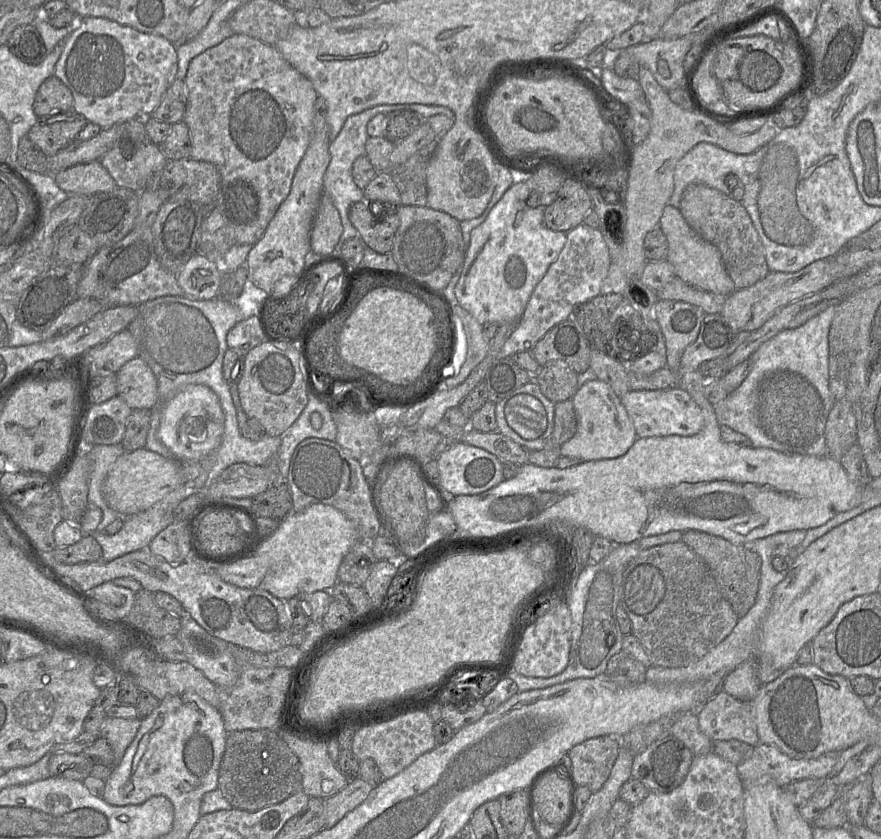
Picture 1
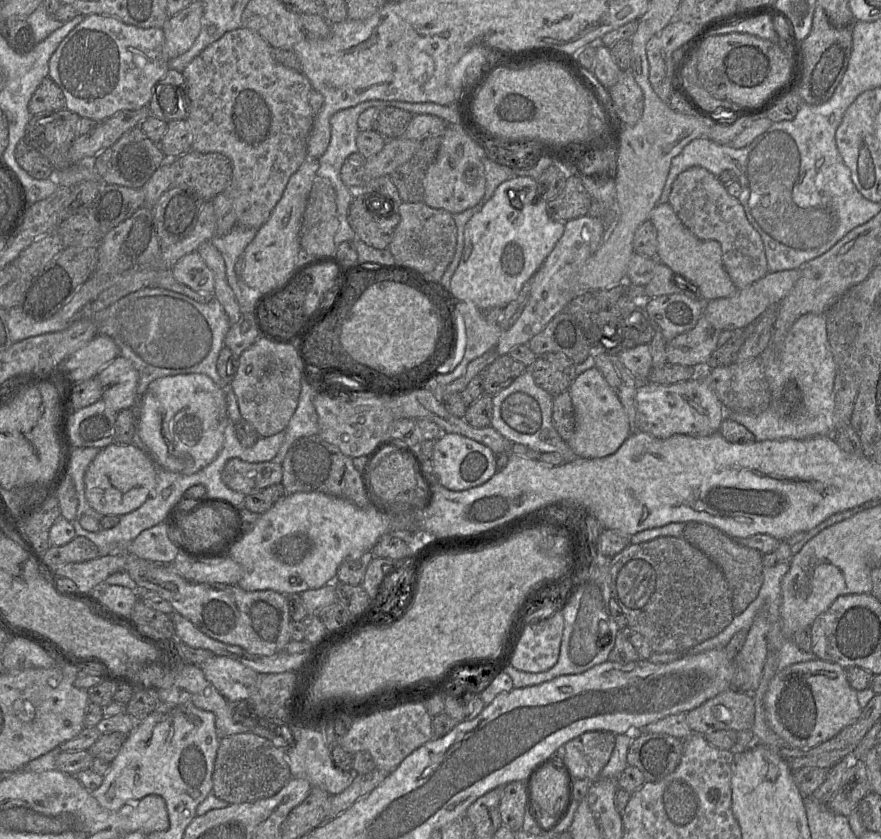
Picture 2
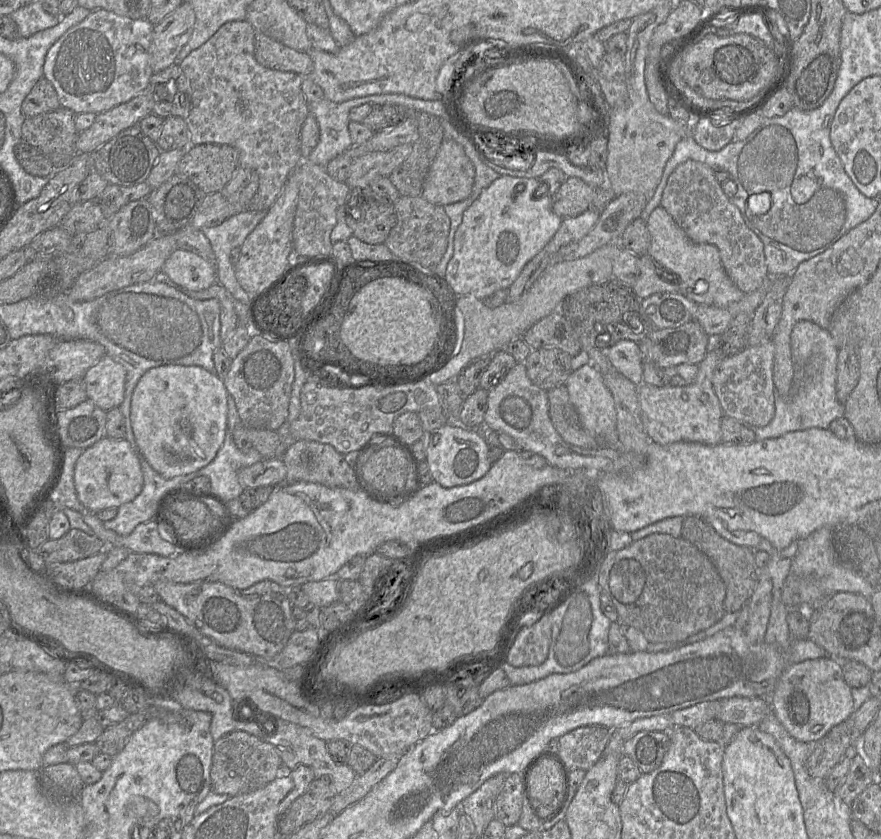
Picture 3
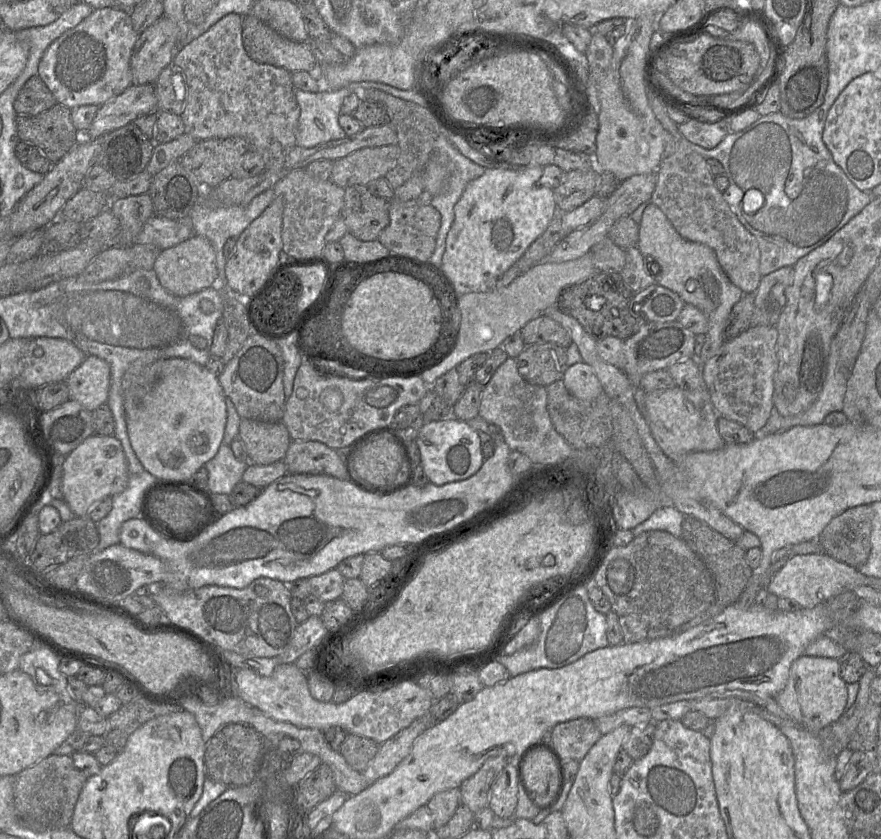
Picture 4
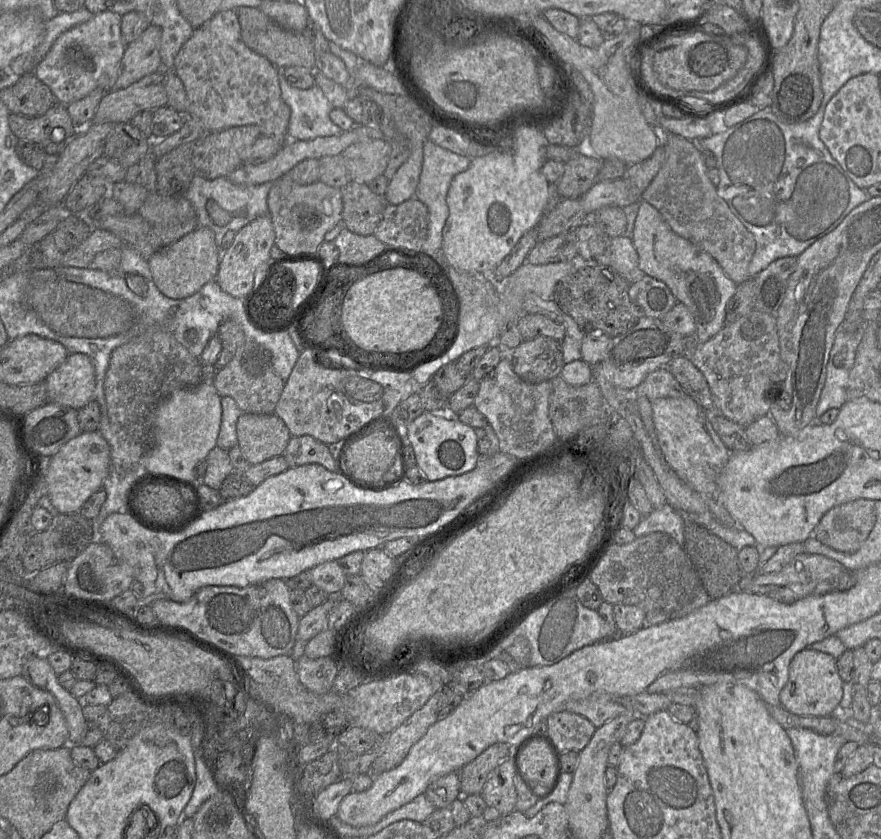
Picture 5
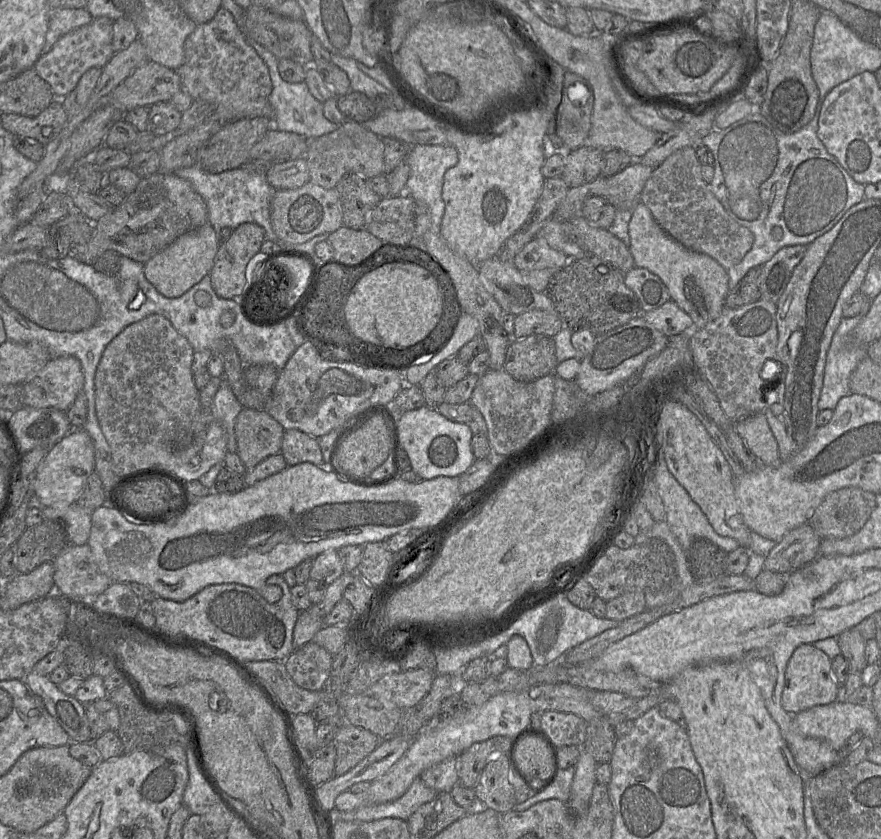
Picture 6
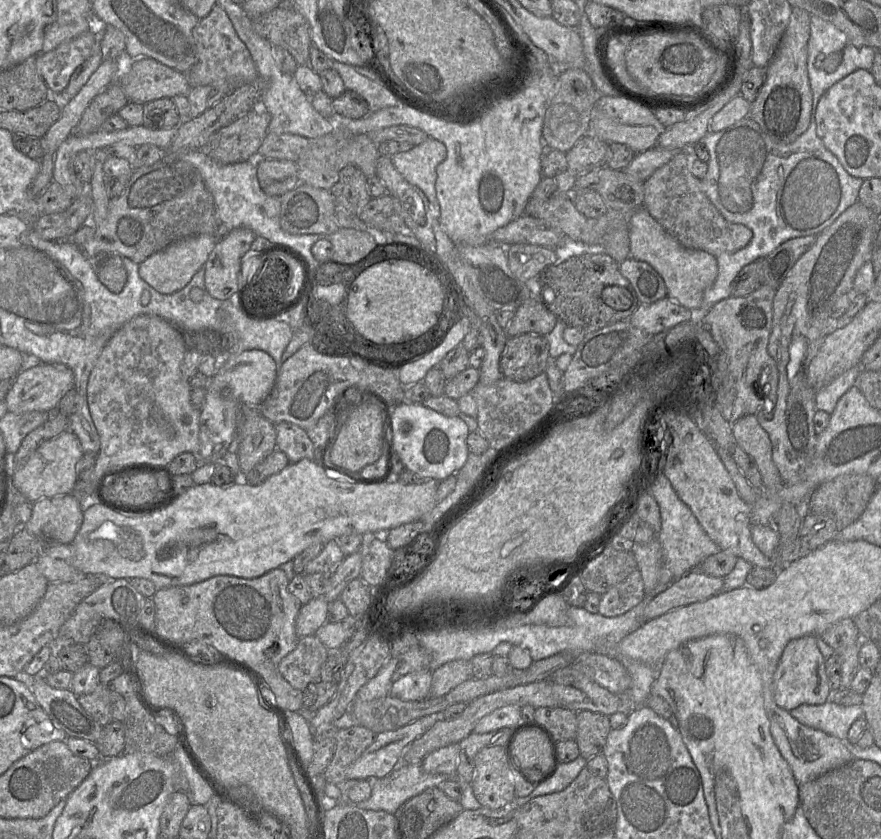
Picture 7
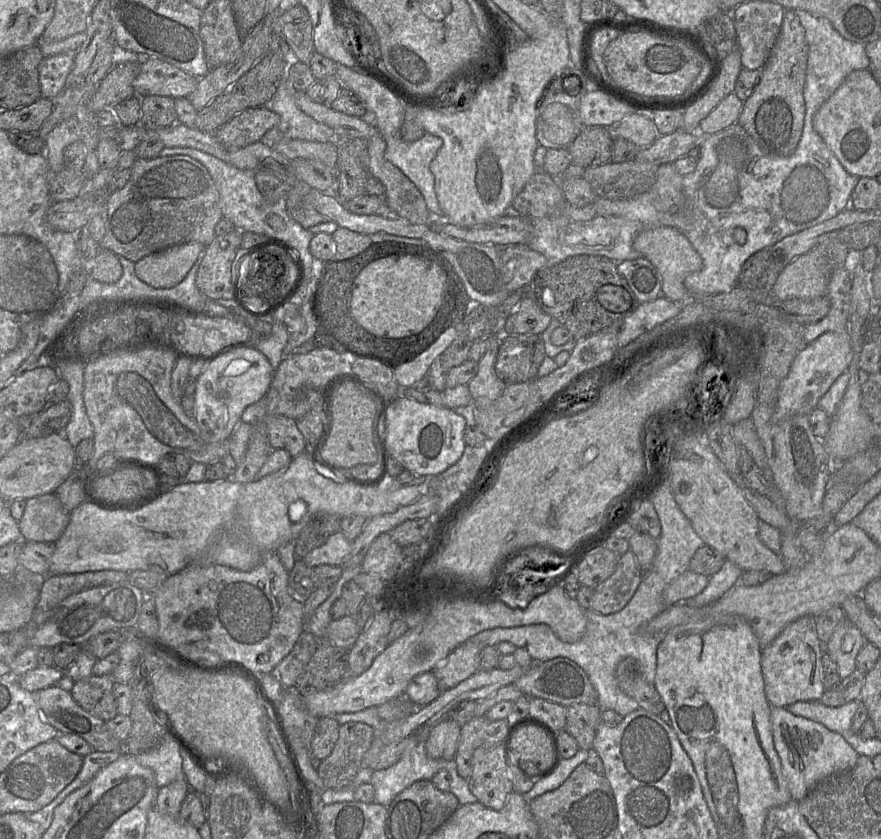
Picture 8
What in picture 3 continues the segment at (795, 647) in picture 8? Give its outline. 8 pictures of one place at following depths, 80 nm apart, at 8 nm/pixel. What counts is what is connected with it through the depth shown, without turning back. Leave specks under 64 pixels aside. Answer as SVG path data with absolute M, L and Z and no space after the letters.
M829 656L787 665L768 699L787 732L806 743L820 740L855 712L851 687L843 678L842 662Z

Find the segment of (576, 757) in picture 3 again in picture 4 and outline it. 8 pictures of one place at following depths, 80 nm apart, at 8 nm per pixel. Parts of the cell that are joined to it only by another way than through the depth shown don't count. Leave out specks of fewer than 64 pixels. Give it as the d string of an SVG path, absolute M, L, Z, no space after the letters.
M577 718L561 722L551 729L553 746L565 760L581 761L602 737L592 719Z

